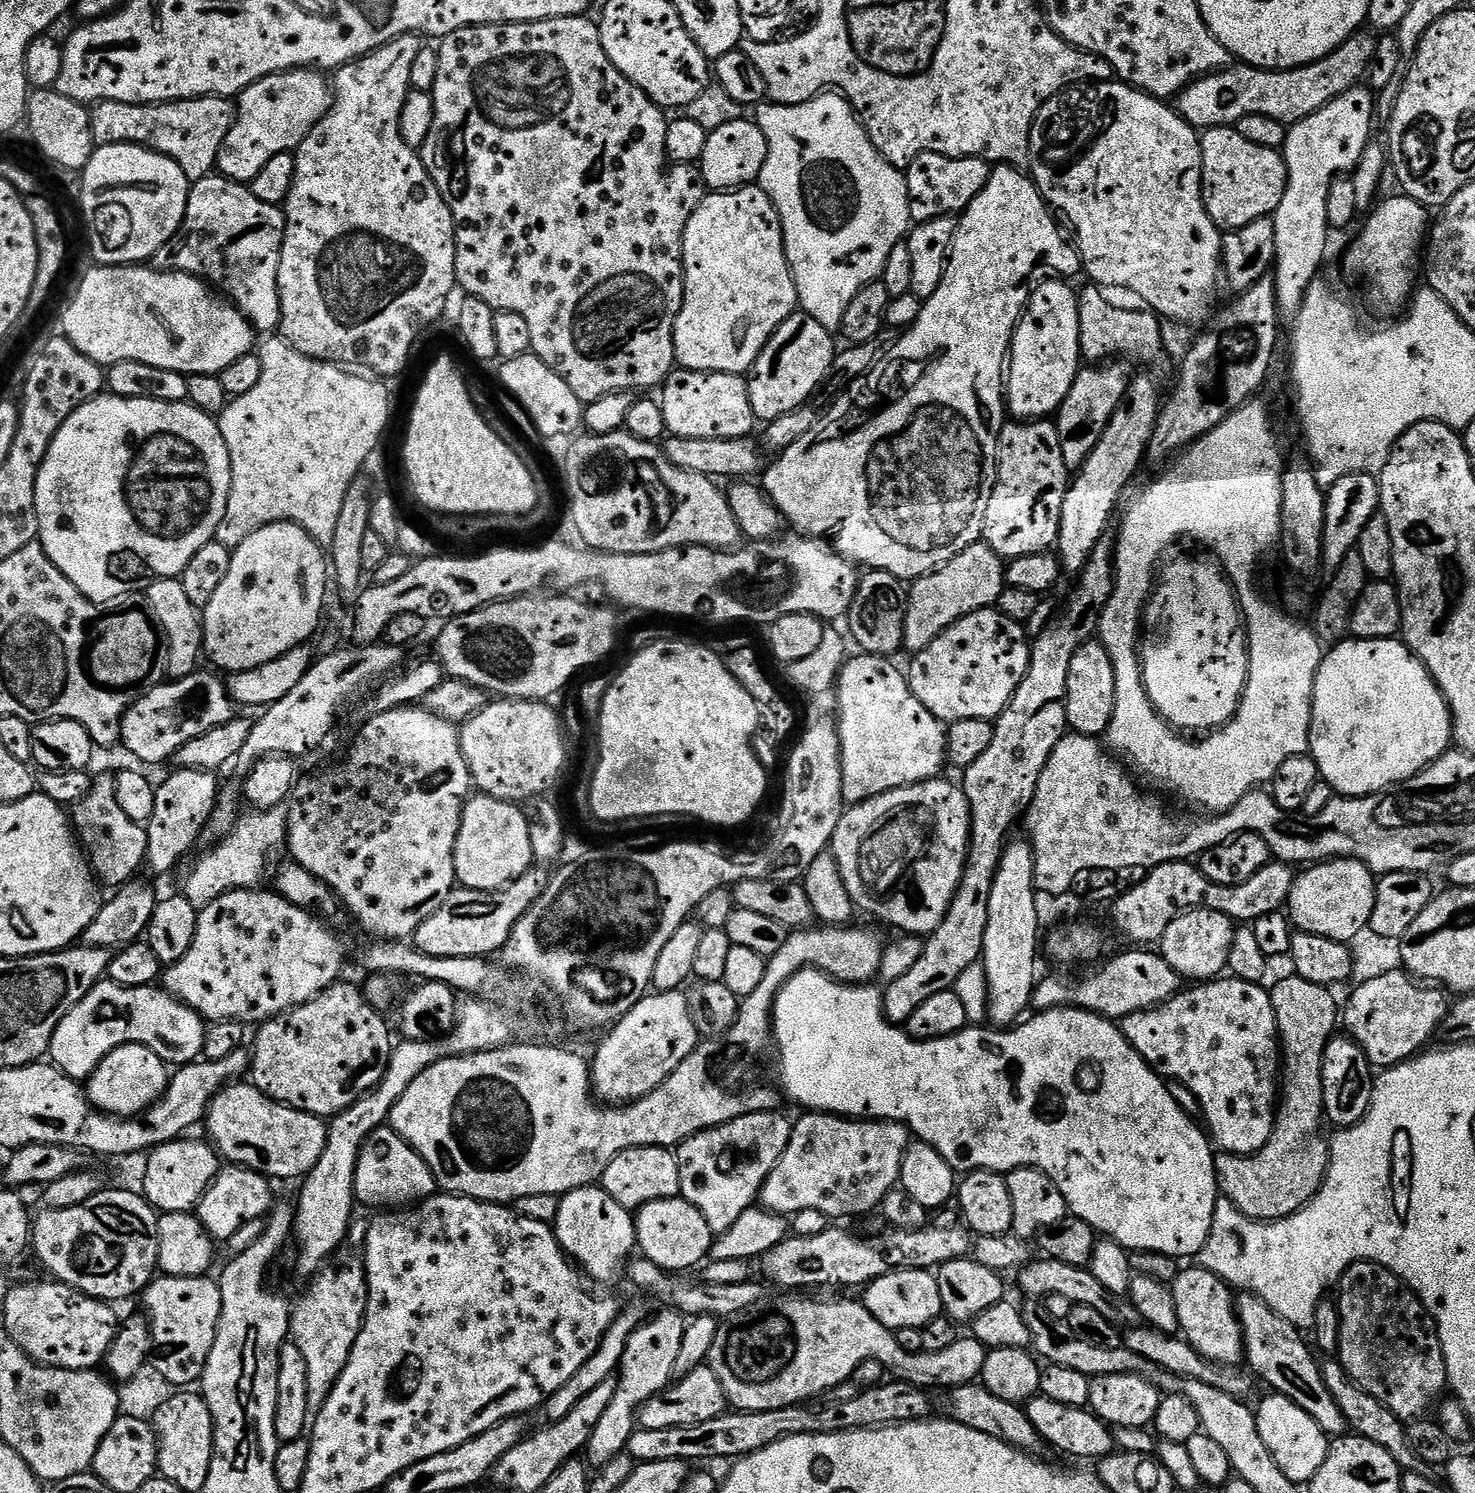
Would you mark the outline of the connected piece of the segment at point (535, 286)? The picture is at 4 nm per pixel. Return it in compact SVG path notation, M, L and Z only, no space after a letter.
M587 15L571 16L570 18L554 18L553 20L543 20L542 22L530 22L529 24L483 24L473 28L463 28L454 34L443 37L439 41L438 51L438 78L432 87L432 101L434 102L434 126L430 126L430 138L426 138L422 149L422 159L430 178L438 186L442 198L452 215L452 221L456 227L456 257L454 266L456 267L456 283L467 295L478 298L482 302L489 304L496 312L513 312L522 314L523 320L530 326L530 342L532 343L531 355L542 358L585 406L592 404L598 398L602 398L611 392L631 392L635 393L636 388L656 388L659 389L667 380L668 375L674 371L676 364L676 351L674 350L674 326L678 314L682 310L684 301L684 231L686 222L698 210L698 206L704 200L706 195L706 185L700 176L700 169L696 166L687 164L672 164L666 154L666 130L668 129L668 120L666 119L665 109L655 104L648 95L634 82L630 82L622 73L616 69L614 62L602 50L600 41L600 29L595 19L588 20Z

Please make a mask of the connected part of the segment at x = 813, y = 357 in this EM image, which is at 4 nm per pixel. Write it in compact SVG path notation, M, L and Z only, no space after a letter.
M793 312L769 338L768 345L762 350L747 377L750 406L757 421L777 420L782 414L790 414L795 408L809 403L815 397L820 383L828 376L835 357L834 336L830 329L822 326L822 322L810 318L808 312Z

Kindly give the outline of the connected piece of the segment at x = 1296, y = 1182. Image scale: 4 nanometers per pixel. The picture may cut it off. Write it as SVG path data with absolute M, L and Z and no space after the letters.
M1288 974L1285 980L1280 980L1276 985L1271 985L1270 995L1272 1005L1274 1006L1274 1018L1276 1019L1276 1030L1278 1039L1282 1049L1282 1083L1278 1088L1278 1107L1276 1110L1276 1125L1272 1127L1270 1138L1266 1142L1264 1148L1260 1148L1253 1152L1251 1156L1235 1156L1232 1152L1221 1151L1216 1156L1216 1187L1219 1195L1225 1200L1232 1201L1232 1205L1239 1210L1244 1216L1249 1216L1252 1220L1262 1220L1271 1222L1274 1220L1285 1220L1287 1216L1294 1215L1298 1210L1302 1210L1314 1197L1318 1194L1318 1190L1322 1186L1322 1182L1328 1173L1328 1150L1330 1147L1327 1139L1323 1140L1319 1136L1320 1123L1325 1123L1326 1117L1324 1114L1324 1091L1322 1090L1322 1058L1326 1054L1326 1046L1329 1040L1332 1039L1338 1028L1338 1004L1336 1008L1336 1000L1332 997L1333 989L1323 984L1315 984L1314 982L1306 982L1306 978L1295 974Z

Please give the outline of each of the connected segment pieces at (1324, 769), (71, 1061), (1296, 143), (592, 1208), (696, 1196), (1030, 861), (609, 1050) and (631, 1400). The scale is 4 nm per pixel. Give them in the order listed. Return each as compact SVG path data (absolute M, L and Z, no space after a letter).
M1345 638L1338 644L1331 645L1323 653L1320 665L1316 671L1314 682L1314 694L1312 695L1312 725L1310 726L1310 738L1308 739L1308 752L1314 758L1314 762L1320 771L1320 779L1331 786L1337 797L1342 796L1372 796L1376 792L1386 792L1390 788L1403 786L1411 776L1417 776L1424 768L1431 766L1439 756L1453 747L1452 711L1448 709L1446 698L1440 692L1440 687L1434 682L1434 678L1428 673L1428 668L1418 657L1408 649L1403 639L1390 640L1358 640Z
M105 978L88 991L86 998L82 998L82 1002L62 1018L62 1022L58 1022L50 1060L77 1082L87 1081L106 1054L127 1044L141 1044L154 1050L165 1064L183 1066L193 1063L203 1053L205 1031L204 1017L180 1000L175 1000L163 987L127 988Z
M1357 86L1338 94L1322 110L1302 118L1288 128L1282 155L1288 167L1288 185L1282 202L1271 217L1274 222L1276 262L1276 309L1285 321L1296 319L1306 290L1321 275L1320 263L1328 248L1330 229L1326 222L1326 194L1337 178L1351 173L1373 139L1372 122L1377 119L1377 97L1368 86Z
M589 1186L573 1192L565 1192L560 1197L558 1214L554 1221L554 1231L562 1250L568 1253L576 1267L589 1281L612 1280L615 1278L616 1272L623 1273L633 1255L633 1253L631 1254L632 1250L634 1252L637 1247L636 1221L633 1213L627 1208L618 1206L618 1202L614 1202L614 1198L610 1198L610 1194L606 1194L603 1187L600 1186Z
M783 1111L755 1112L742 1118L734 1118L717 1128L707 1128L705 1132L694 1134L675 1149L674 1155L680 1167L680 1196L692 1203L702 1212L706 1223L714 1234L730 1230L735 1220L742 1215L742 1210L757 1203L761 1190L769 1174L774 1170L778 1158L790 1142L793 1121L783 1116Z
M1027 839L1014 840L1005 847L994 878L994 890L990 890L990 906L988 907L986 938L984 939L982 957L982 963L986 970L986 982L988 983L988 1020L996 1026L1015 1025L1025 1015L1023 1012L1029 1011L1032 1003L1032 992L1038 983L1038 975L1036 976L1036 939L1040 936L1040 912L1036 909L1036 896L1038 897L1036 854L1032 851L1032 845Z
M680 990L646 994L623 1018L607 1029L606 1035L608 1037L596 1048L596 1057L591 1057L590 1071L595 1099L608 1104L631 1103L662 1086L662 1082L666 1082L666 1078L670 1078L670 1074L674 1074L674 1070L690 1058L702 1040L687 1010L687 995Z
M663 1309L660 1312L658 1316L653 1315L641 1324L630 1336L626 1350L623 1351L613 1401L606 1406L606 1411L595 1426L584 1451L587 1463L595 1469L602 1467L627 1449L629 1439L638 1426L641 1406L664 1391L673 1381L674 1363L678 1360L678 1353L682 1348L686 1320L675 1309Z

